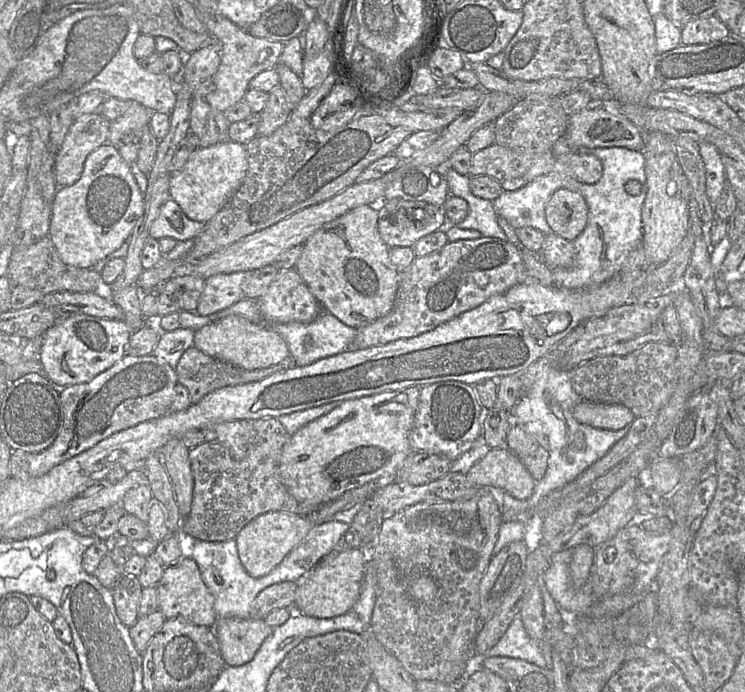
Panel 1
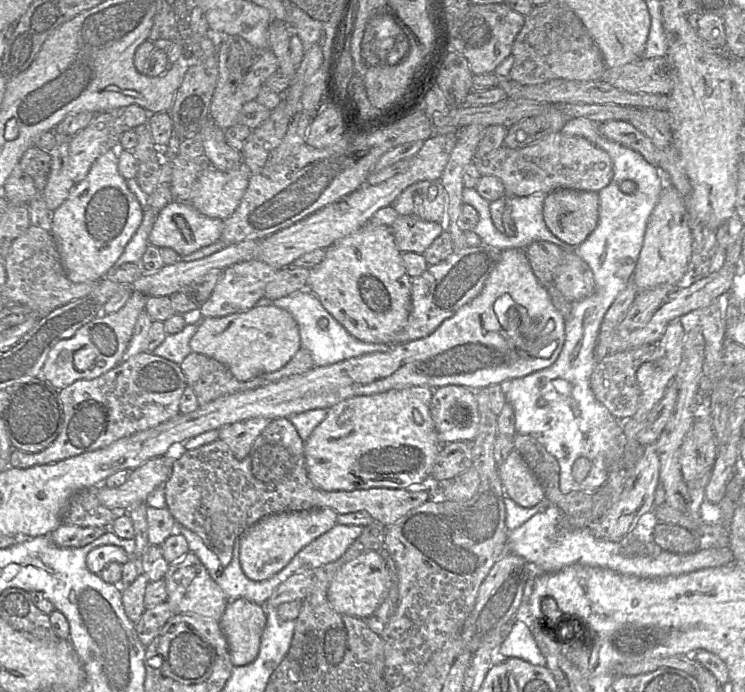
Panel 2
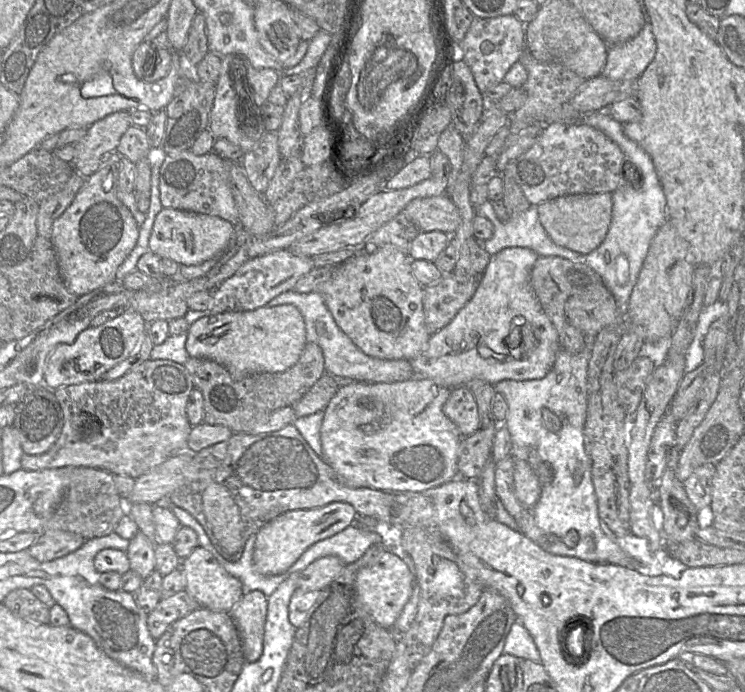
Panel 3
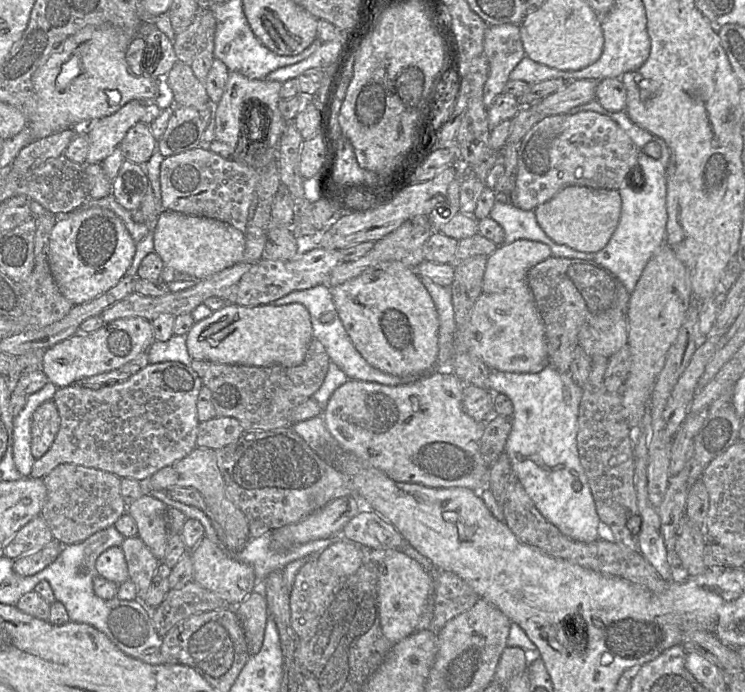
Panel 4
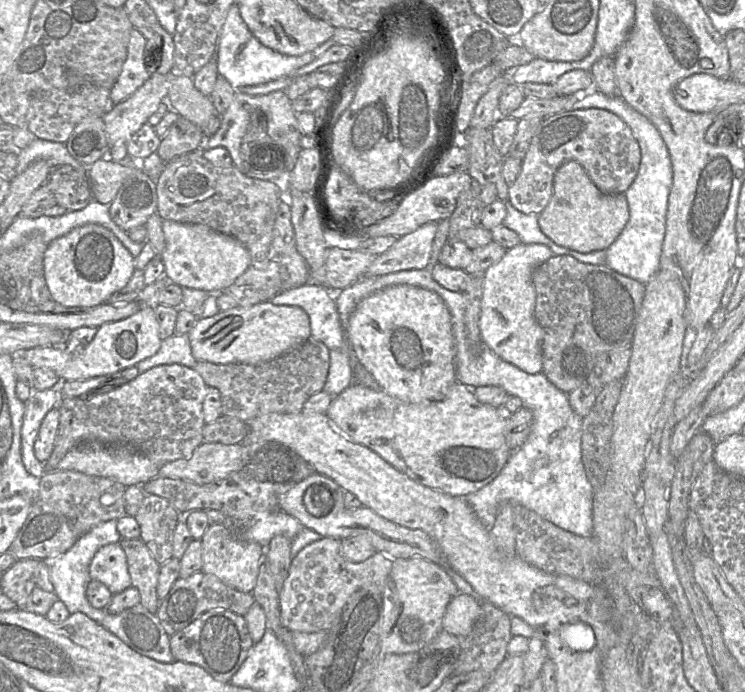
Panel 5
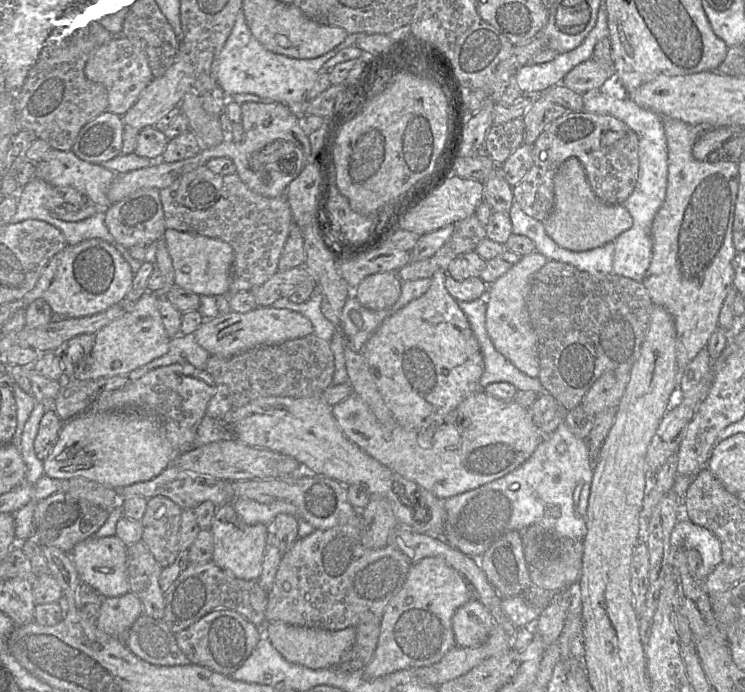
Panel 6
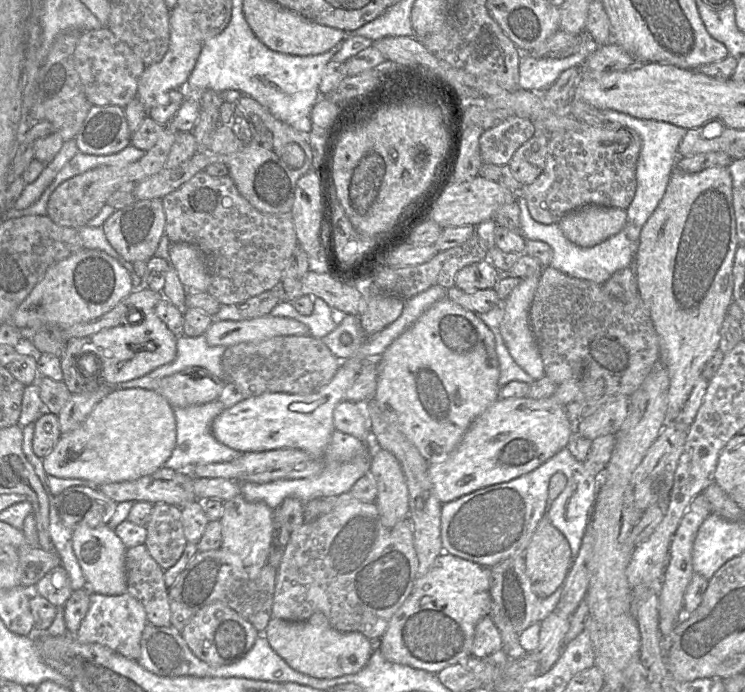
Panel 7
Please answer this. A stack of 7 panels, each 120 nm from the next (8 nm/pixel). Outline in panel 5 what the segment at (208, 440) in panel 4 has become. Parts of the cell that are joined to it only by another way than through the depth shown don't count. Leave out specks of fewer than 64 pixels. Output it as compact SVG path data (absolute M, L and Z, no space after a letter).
M220 416L202 430L203 442L225 445L242 443L249 433L247 424L232 416Z

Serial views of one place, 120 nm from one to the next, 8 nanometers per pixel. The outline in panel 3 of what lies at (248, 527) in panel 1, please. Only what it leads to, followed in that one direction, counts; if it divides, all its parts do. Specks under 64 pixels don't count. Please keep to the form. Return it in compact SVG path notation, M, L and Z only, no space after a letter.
M333 502L320 508L294 510L283 513L262 526L255 534L253 568L257 573L265 576L282 574L311 545L355 524L358 518L359 515L354 507L346 502Z

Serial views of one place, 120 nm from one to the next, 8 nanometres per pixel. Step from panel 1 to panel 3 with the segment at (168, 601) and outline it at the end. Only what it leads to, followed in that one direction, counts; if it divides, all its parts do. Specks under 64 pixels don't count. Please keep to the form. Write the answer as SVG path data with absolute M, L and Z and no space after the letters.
M200 546L182 560L180 568L186 579L185 591L199 603L201 608L231 613L245 594L241 581L229 574L209 551Z

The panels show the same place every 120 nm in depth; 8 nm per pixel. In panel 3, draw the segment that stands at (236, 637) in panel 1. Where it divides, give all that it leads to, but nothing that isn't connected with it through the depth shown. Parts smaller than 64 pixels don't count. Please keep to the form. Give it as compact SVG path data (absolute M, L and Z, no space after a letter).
M253 590L245 592L231 611L247 663L256 662L262 656L267 608L268 597L261 591Z

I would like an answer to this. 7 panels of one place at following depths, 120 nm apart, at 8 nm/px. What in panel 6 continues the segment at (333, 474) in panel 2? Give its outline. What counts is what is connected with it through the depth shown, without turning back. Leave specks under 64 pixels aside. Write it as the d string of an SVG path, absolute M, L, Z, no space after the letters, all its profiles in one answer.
M478 390L463 400L436 429L431 445L421 447L418 432L398 422L394 429L382 426L362 399L352 393L332 407L332 415L343 434L362 451L436 497L446 500L499 479L522 465L535 451L542 437L529 418L527 408L516 401L505 402Z

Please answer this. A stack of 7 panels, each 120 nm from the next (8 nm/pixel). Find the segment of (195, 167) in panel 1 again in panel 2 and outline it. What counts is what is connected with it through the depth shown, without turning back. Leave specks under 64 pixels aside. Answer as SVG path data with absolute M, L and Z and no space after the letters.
M243 160L238 169L230 172L206 166L193 186L190 204L204 216L225 220L238 207L250 175Z

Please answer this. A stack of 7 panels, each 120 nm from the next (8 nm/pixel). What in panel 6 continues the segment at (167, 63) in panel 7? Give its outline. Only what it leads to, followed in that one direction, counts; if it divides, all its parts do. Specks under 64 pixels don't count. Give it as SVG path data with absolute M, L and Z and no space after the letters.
M178 50L173 64L160 76L154 77L142 90L134 104L121 117L123 124L138 131L154 126L166 109L177 106L193 84L193 66L185 52Z

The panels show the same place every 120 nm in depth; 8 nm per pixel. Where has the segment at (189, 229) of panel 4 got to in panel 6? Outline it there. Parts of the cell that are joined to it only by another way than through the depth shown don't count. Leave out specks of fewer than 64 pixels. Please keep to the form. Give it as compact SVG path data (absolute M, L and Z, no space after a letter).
M168 228L164 232L163 239L172 259L176 286L198 295L215 297L227 294L234 260L234 251L230 244L197 233Z

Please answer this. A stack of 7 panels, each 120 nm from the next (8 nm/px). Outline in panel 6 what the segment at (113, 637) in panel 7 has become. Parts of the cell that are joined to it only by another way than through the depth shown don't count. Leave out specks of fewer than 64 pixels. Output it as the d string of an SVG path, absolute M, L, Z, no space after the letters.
M128 592L122 596L104 598L95 624L106 634L124 641L127 632L142 614L141 601Z

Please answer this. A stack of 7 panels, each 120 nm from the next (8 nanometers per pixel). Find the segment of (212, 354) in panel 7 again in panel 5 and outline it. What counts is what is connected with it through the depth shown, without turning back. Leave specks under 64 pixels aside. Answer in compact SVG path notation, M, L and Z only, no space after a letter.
M175 333L171 337L168 337L165 340L162 340L160 349L155 355L140 361L136 365L136 367L139 373L141 374L147 371L148 369L158 366L158 365L181 364L186 367L190 367L194 369L196 363L197 363L197 360L192 355L188 334L176 334Z

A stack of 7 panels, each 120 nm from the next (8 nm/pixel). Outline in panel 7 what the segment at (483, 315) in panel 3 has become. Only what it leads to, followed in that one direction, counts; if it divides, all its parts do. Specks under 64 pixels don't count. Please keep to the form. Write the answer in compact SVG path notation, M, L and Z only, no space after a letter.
M540 275L522 278L521 282L502 301L503 317L500 323L500 333L513 360L534 380L545 375L544 365L539 353L535 336L530 325L530 307L538 287Z

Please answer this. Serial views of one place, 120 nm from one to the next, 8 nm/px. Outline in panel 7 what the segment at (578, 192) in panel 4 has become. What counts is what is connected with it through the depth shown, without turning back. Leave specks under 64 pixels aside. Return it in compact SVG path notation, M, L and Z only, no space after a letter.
M587 205L570 212L557 224L572 243L592 247L622 231L626 222L625 209Z

